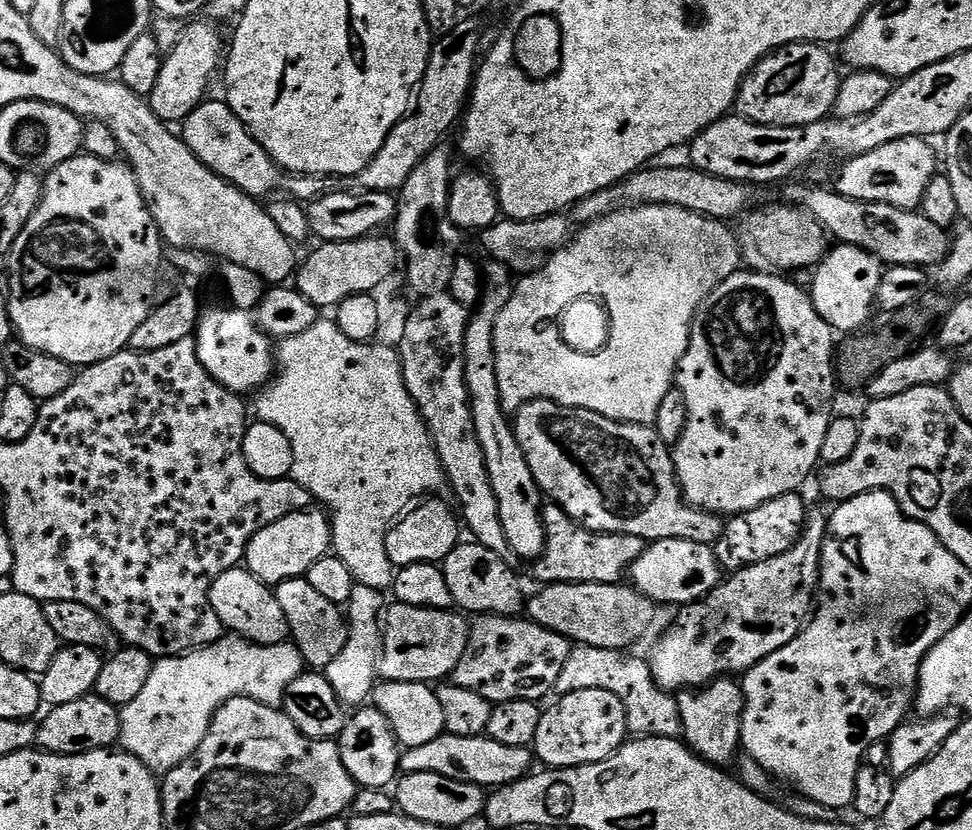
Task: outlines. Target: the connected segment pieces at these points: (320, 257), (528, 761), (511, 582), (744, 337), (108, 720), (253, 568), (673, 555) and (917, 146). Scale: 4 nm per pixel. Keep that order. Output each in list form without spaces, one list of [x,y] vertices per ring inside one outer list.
[[[373,234],[360,240],[321,243],[316,246],[320,248],[309,254],[308,261],[299,265],[295,287],[322,310],[335,309],[346,298],[362,296],[374,290],[374,286],[379,285],[398,268],[395,243],[391,239],[383,240],[382,237],[383,235]]]
[[[447,734],[434,738],[434,742],[426,742],[426,746],[414,746],[401,755],[400,767],[405,773],[433,772],[446,778],[464,780],[467,784],[478,784],[485,790],[495,790],[502,784],[513,784],[529,775],[528,768],[534,764],[532,748],[518,746],[502,746],[502,742],[494,742],[483,736],[449,736]]]
[[[477,542],[469,543],[457,544],[453,552],[442,561],[446,586],[450,586],[453,605],[457,609],[465,608],[460,609],[465,613],[515,617],[519,613],[516,611],[519,608],[521,611],[526,604],[525,593],[520,593],[520,584],[516,581],[517,573],[512,572],[493,550]]]
[[[737,270],[733,276],[726,278],[712,293],[704,297],[704,303],[696,309],[696,316],[692,319],[692,333],[688,336],[688,348],[680,360],[676,370],[675,387],[680,389],[682,398],[686,398],[688,421],[682,438],[674,446],[672,461],[676,467],[676,477],[680,489],[684,491],[684,499],[695,508],[707,508],[724,518],[737,516],[740,512],[749,512],[762,502],[770,502],[770,498],[778,498],[787,492],[803,489],[804,479],[817,471],[822,454],[822,441],[826,438],[826,430],[834,419],[832,403],[838,393],[838,381],[834,367],[834,329],[820,317],[818,310],[812,304],[811,295],[804,292],[796,284],[783,280],[783,275],[773,274],[771,271],[744,272]]]
[[[89,694],[74,702],[57,704],[43,713],[44,721],[36,724],[35,747],[59,756],[86,754],[99,748],[112,748],[120,738],[120,708],[100,696]]]
[[[323,511],[292,512],[286,518],[278,518],[270,526],[260,528],[244,551],[243,563],[260,581],[269,586],[283,580],[307,577],[310,566],[318,558],[329,555],[332,548],[332,521]]]
[[[657,540],[649,543],[644,553],[634,561],[630,569],[630,580],[647,600],[657,606],[683,606],[695,604],[719,588],[722,583],[722,569],[716,561],[716,553],[711,544],[685,540]]]
[[[922,136],[898,138],[870,150],[870,154],[854,156],[843,161],[844,169],[834,183],[835,191],[851,200],[865,200],[871,204],[889,204],[909,210],[919,209],[926,186],[937,175],[936,156],[927,139]]]

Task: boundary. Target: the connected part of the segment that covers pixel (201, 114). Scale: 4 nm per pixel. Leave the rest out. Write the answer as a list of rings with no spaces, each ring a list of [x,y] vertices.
[[[205,99],[183,121],[182,139],[188,149],[195,154],[214,174],[218,174],[229,184],[253,198],[271,197],[280,184],[281,169],[262,150],[260,143],[248,133],[248,127],[228,107],[223,99]]]

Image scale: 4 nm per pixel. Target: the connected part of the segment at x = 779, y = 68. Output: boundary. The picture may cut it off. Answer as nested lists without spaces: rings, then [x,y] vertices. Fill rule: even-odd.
[[[788,44],[785,48],[769,52],[752,67],[748,77],[741,82],[736,95],[735,111],[755,124],[773,124],[779,128],[806,126],[825,119],[835,109],[836,95],[842,79],[842,72],[836,69],[835,58],[828,52],[831,51],[822,44]]]

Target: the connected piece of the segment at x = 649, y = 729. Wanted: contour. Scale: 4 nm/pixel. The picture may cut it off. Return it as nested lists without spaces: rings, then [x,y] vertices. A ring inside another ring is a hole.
[[[576,644],[566,666],[562,666],[562,674],[558,674],[555,695],[562,697],[574,690],[610,690],[610,694],[614,694],[614,698],[618,698],[626,710],[628,731],[633,737],[661,736],[677,739],[683,733],[684,726],[676,696],[656,684],[651,663],[645,657],[643,660],[630,653],[619,648]]]

